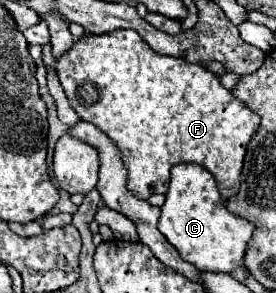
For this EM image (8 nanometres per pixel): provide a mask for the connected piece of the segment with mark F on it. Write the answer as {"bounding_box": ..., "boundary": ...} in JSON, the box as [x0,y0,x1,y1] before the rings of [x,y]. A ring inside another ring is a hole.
{"bounding_box":[56,29,260,199],"boundary":[[[120,29],[104,35],[84,33],[72,49],[60,57],[56,71],[68,101],[80,119],[94,123],[118,143],[124,155],[124,165],[128,167],[126,187],[132,195],[138,199],[148,199],[154,193],[164,195],[170,169],[178,163],[204,165],[214,175],[222,199],[230,199],[238,193],[246,147],[260,127],[260,117],[232,97],[210,69],[192,65],[180,57],[160,55],[136,31]]]}

